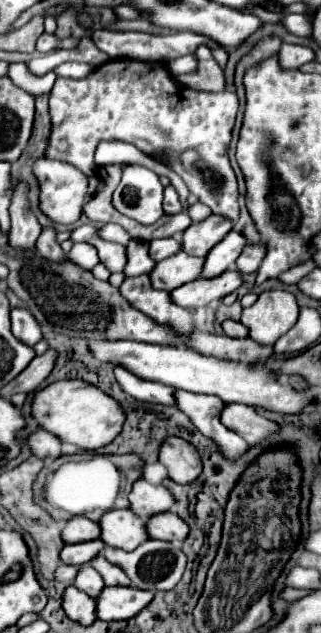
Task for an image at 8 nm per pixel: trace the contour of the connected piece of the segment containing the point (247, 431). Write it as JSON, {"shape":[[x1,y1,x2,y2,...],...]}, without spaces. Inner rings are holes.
{"shape":[[225,405,221,421,231,431,241,435,249,445,259,445,261,439,267,439,279,431,277,423,257,415,253,407,247,405]]}

